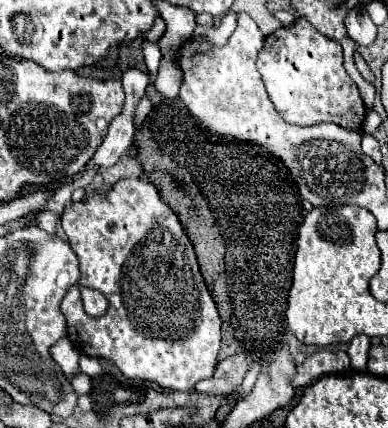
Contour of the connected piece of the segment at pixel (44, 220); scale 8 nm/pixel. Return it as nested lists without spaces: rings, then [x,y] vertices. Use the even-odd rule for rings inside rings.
[[[47,209],[39,211],[39,217],[37,217],[39,227],[41,227],[43,231],[47,231],[47,233],[55,233],[55,229],[57,229],[57,219],[59,219],[59,217],[57,217],[53,211],[47,211]]]

